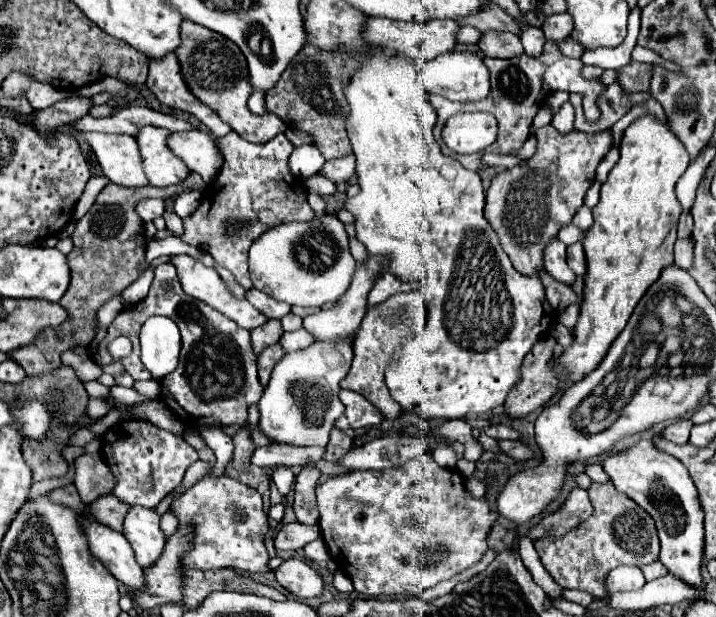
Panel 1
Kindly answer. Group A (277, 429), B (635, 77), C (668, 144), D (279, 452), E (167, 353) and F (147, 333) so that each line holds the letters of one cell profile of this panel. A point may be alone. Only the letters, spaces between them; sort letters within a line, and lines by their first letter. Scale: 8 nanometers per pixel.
A
B
C
D
E F

